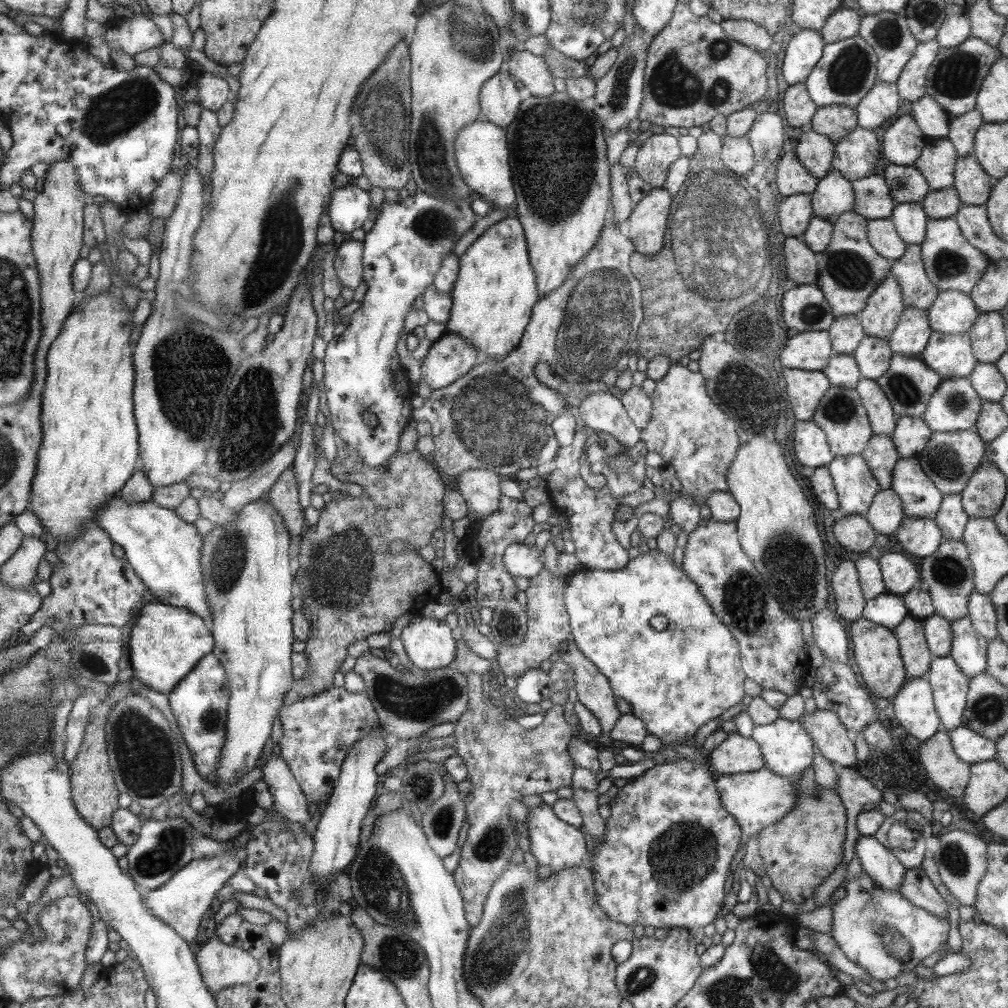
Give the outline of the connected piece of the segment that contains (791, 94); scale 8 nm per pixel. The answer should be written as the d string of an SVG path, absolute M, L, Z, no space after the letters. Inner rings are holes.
M804 83L789 86L784 92L784 114L786 114L786 122L794 128L800 128L804 124L808 124L816 116L818 106L810 98L808 88Z

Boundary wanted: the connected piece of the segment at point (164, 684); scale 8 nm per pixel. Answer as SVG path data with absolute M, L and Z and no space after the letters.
M160 602L148 603L142 607L140 616L136 620L132 626L130 642L128 642L129 663L133 670L133 676L147 687L158 692L168 694L172 692L172 689L176 689L178 684L192 672L197 662L206 654L213 652L216 644L212 633L204 625L203 618L185 608Z

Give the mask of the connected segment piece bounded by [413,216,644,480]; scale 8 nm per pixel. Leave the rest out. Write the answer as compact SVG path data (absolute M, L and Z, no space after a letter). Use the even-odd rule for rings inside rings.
M614 216L611 221L596 246L574 267L565 284L540 297L534 305L532 320L526 325L521 344L512 353L496 362L483 358L456 382L433 390L423 406L413 410L414 421L425 421L432 426L433 462L442 474L458 480L466 470L490 470L500 478L515 479L516 472L521 469L535 468L554 460L558 444L551 424L567 404L563 394L552 391L537 378L537 362L546 361L559 377L568 382L583 383L601 380L610 368L616 366L620 356L631 353L628 340L632 340L630 334L638 326L638 314L642 314L644 304L640 304L640 298L643 298L644 288L628 268L636 247L628 236L622 234Z

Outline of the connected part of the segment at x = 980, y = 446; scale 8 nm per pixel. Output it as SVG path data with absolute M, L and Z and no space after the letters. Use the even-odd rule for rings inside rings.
M976 430L933 433L929 444L922 451L919 460L920 467L927 477L934 482L936 489L943 496L962 493L969 485L970 477L977 472L985 460L987 444L977 434Z

